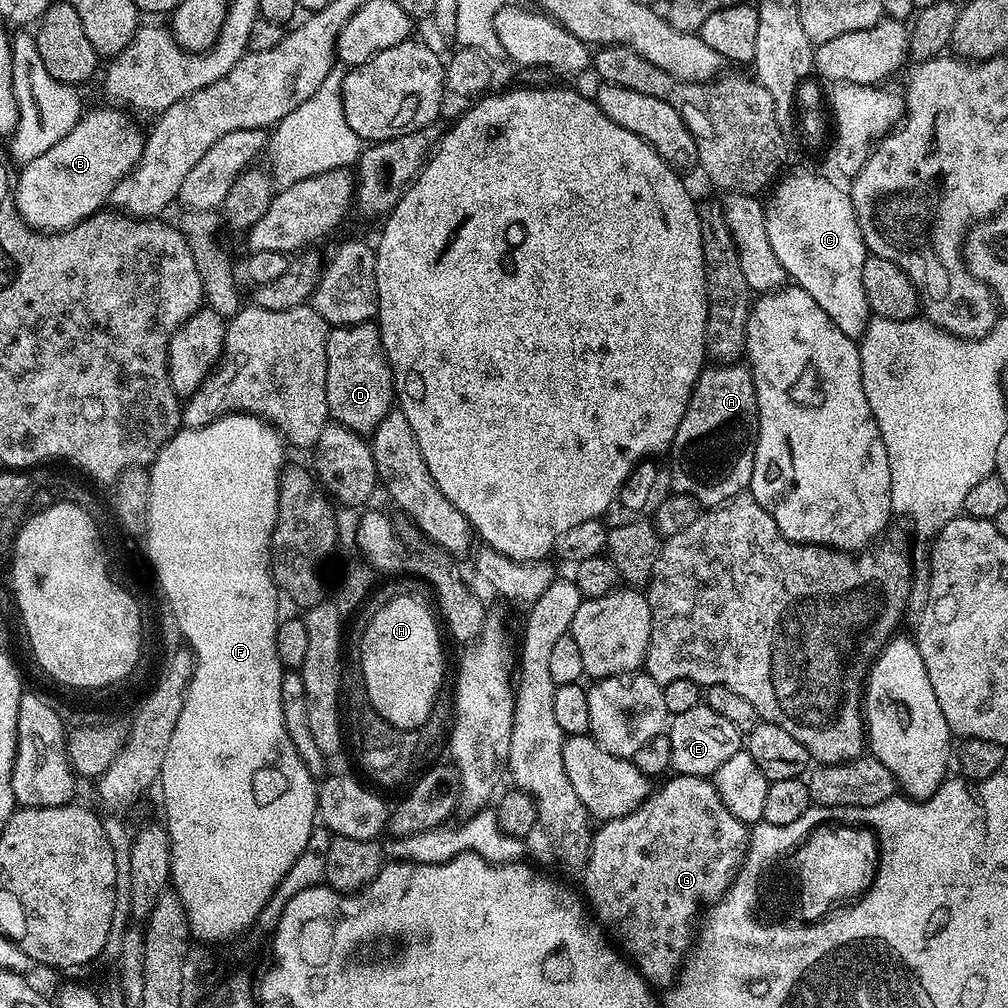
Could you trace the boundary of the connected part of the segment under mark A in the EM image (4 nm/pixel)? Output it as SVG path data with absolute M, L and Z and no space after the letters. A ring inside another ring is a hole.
M747 363L705 367L692 391L686 414L667 453L673 493L689 496L701 506L722 504L751 485L756 439L760 433L752 371Z

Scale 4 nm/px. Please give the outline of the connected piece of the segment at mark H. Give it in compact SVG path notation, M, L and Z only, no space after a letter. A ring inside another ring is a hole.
M412 594L396 596L372 615L370 622L362 630L361 636L364 637L360 640L358 667L363 676L365 693L372 704L372 709L394 727L419 730L422 722L430 718L430 710L434 706L436 695L440 693L445 683L444 648L440 645L442 628L437 617L434 612L432 617L431 610L414 597L415 595Z

